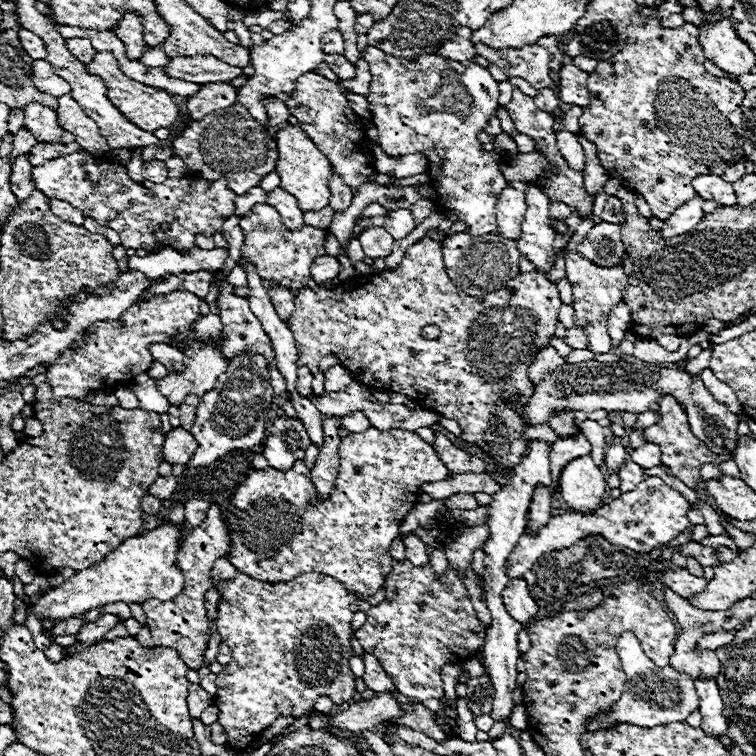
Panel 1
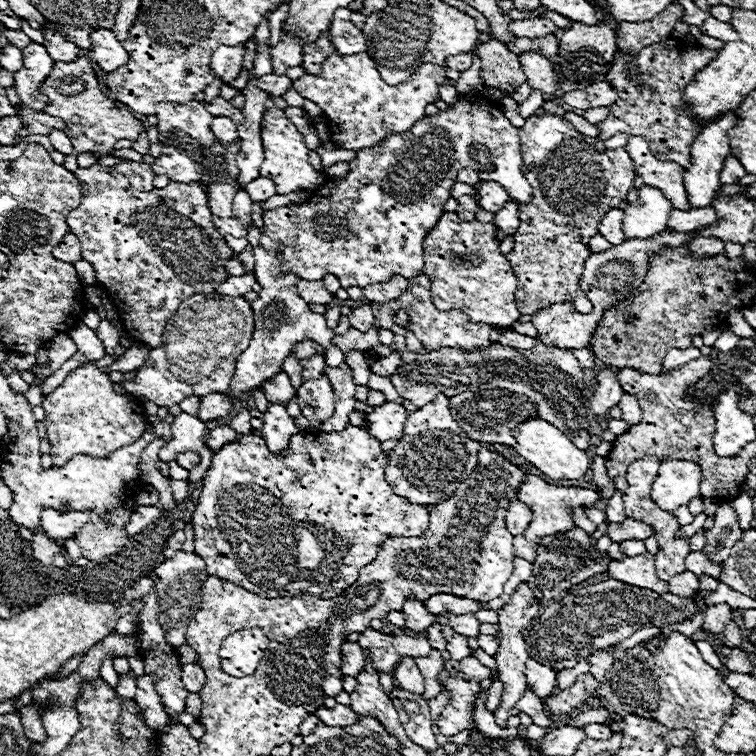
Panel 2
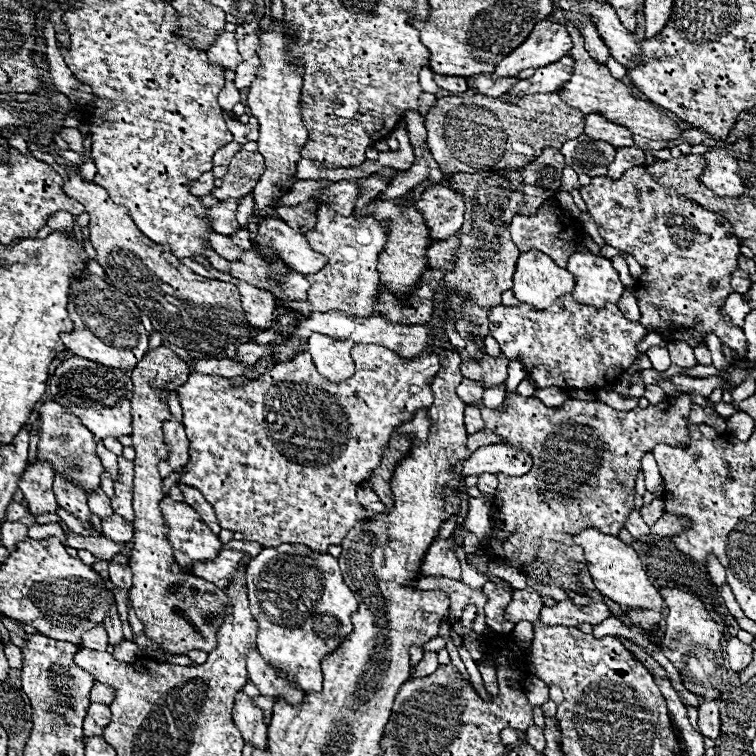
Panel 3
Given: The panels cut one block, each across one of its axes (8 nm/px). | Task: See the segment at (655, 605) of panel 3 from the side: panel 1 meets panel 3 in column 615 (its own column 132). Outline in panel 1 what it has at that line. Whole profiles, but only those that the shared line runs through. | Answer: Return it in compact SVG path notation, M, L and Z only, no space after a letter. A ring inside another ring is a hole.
M166 522L142 536L132 536L124 540L104 560L84 570L78 570L62 586L40 596L38 604L32 606L32 612L36 612L38 618L50 616L52 620L60 620L120 600L128 604L146 602L148 598L158 598L162 602L172 600L184 590L184 574L176 566L180 542L182 542L182 532L176 528L174 522Z

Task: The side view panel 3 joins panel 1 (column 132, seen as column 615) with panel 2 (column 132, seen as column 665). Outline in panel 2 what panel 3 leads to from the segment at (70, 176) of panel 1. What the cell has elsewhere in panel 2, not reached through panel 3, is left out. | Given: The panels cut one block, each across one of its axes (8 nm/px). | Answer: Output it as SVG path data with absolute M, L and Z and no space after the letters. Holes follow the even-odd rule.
M92 164L90 168L78 168L76 178L82 184L82 200L76 210L68 214L66 224L76 232L82 244L82 258L96 268L96 280L104 284L112 304L128 334L138 344L158 348L162 330L180 302L198 292L216 292L216 288L228 278L226 262L232 260L232 250L212 224L208 208L208 188L202 182L170 182L164 188L150 192L138 192L130 186L128 178L112 166Z

